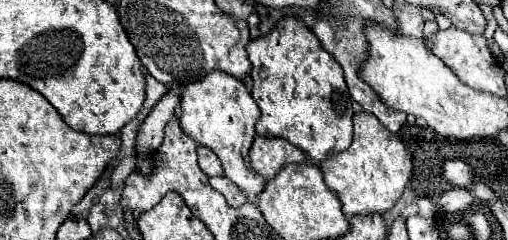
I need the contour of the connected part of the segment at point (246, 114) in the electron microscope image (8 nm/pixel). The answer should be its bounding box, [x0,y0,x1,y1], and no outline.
[177,70,265,202]

